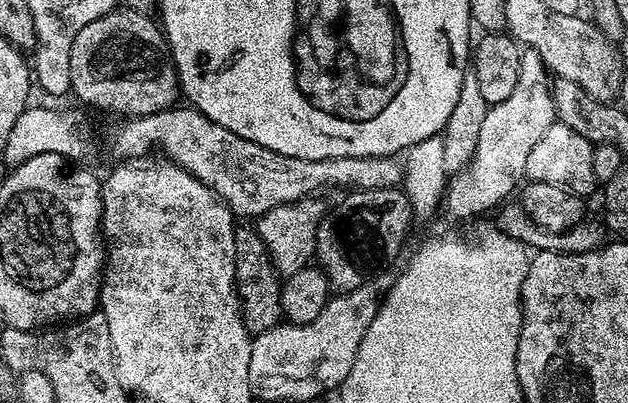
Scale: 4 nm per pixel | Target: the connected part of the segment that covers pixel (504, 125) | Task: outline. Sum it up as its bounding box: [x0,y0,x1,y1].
[442,48,557,220]

